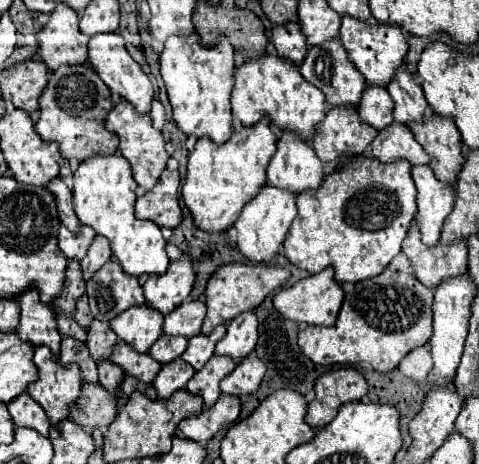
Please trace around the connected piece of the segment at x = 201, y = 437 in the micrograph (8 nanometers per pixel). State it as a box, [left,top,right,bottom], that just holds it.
[179,393,241,445]

